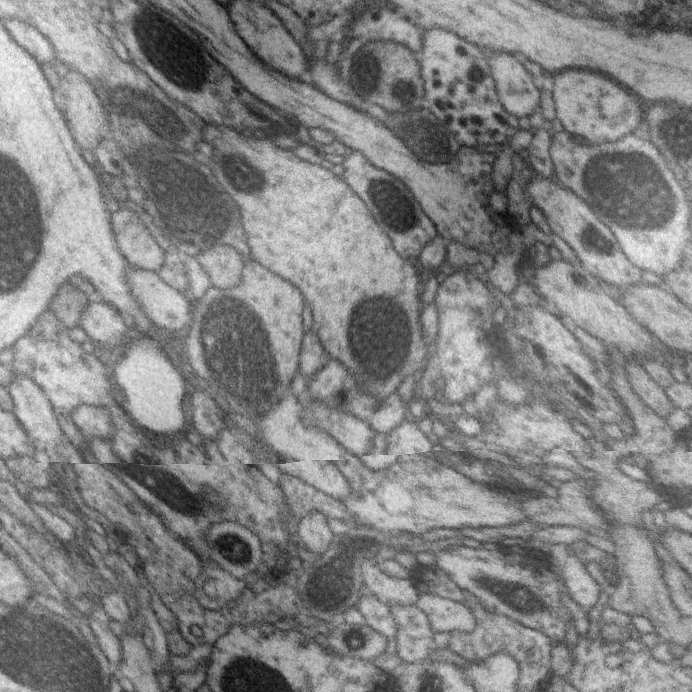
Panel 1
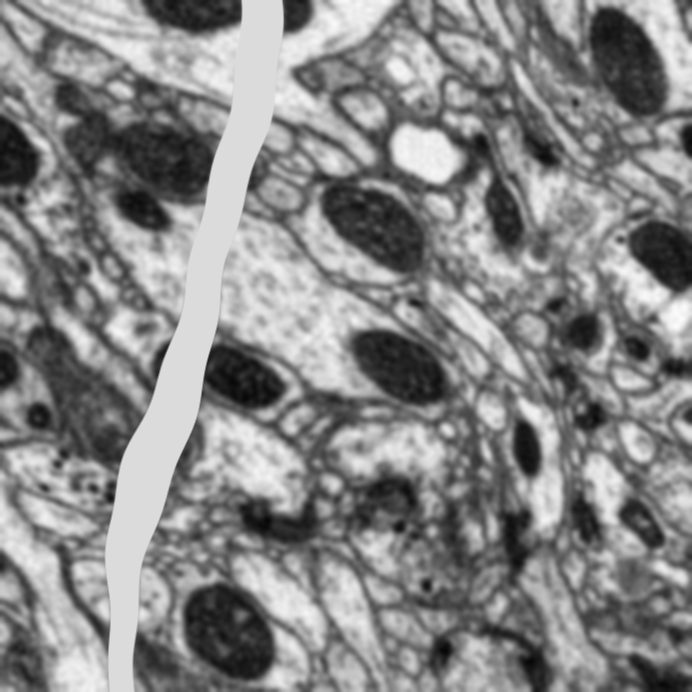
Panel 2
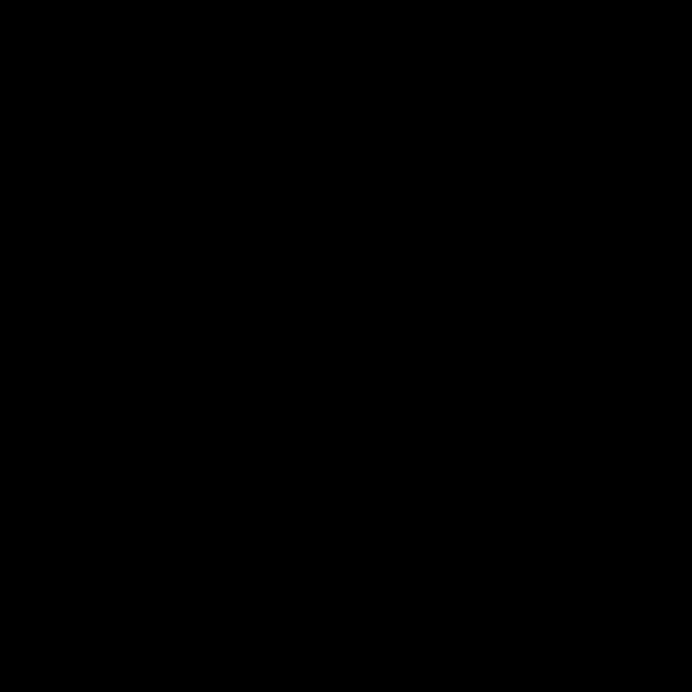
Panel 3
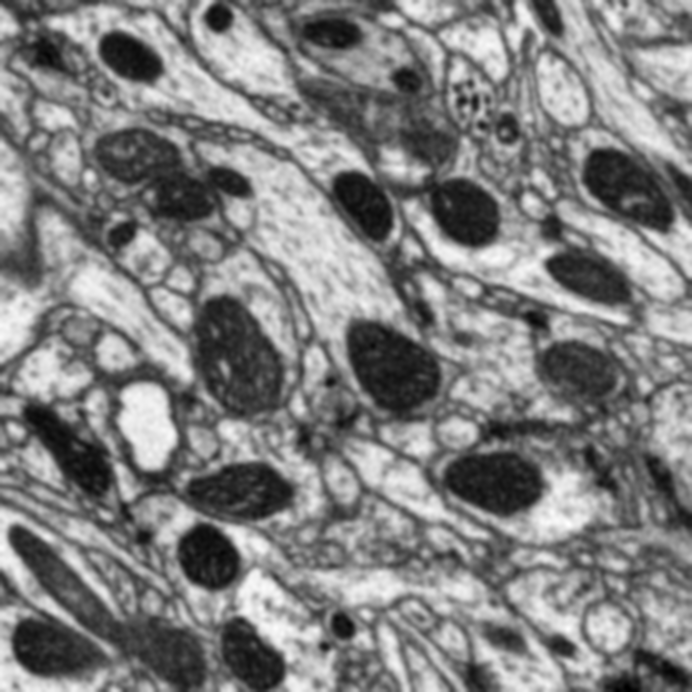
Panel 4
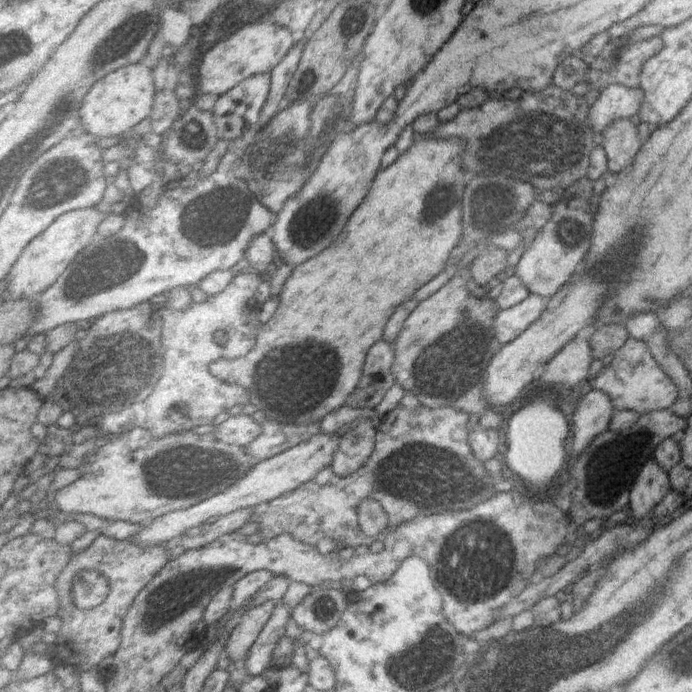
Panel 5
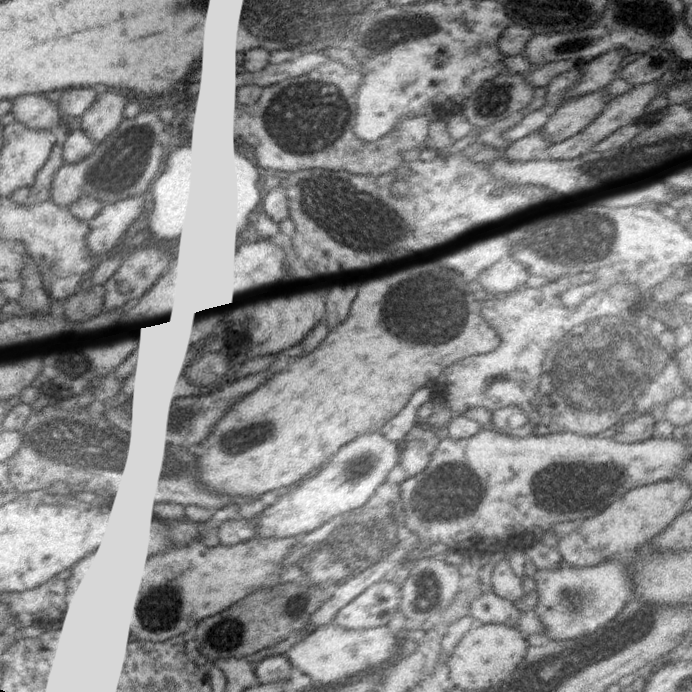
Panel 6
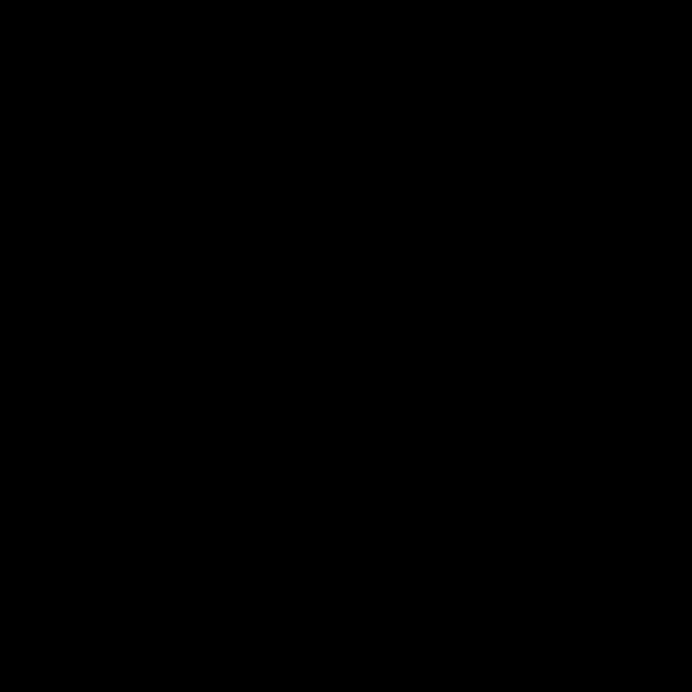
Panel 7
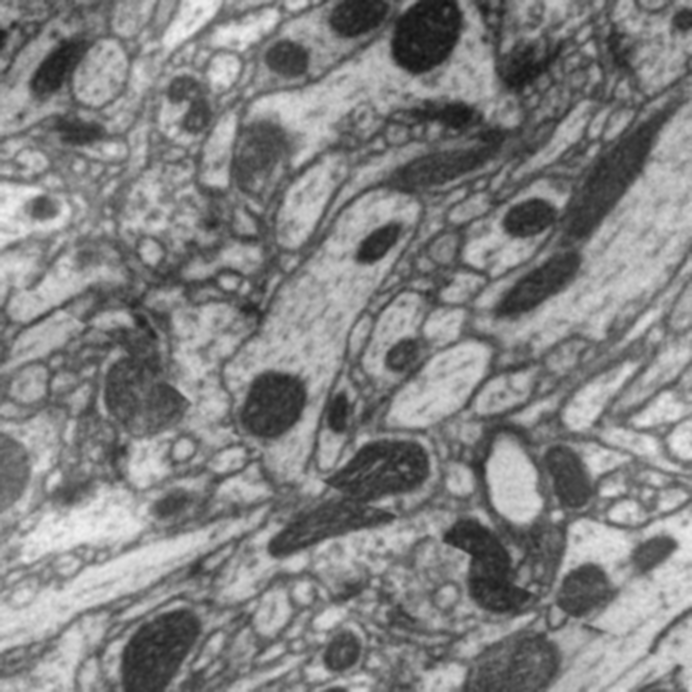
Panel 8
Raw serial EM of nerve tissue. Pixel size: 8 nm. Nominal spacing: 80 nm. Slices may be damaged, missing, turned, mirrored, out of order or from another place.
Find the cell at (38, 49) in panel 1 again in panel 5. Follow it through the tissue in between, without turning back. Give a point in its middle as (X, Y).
(617, 102)

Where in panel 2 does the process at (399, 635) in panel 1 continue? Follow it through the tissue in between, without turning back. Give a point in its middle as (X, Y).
(653, 409)

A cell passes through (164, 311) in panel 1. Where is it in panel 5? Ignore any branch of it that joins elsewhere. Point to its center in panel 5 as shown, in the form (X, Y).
(511, 324)

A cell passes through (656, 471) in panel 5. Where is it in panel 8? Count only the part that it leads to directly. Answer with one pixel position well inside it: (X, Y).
(627, 513)

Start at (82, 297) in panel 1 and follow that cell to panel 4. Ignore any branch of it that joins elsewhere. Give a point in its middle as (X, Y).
(80, 333)

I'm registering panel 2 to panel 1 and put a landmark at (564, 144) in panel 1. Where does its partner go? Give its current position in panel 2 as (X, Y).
(174, 569)

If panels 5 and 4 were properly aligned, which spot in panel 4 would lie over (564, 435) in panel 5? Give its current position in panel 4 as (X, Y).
(120, 428)

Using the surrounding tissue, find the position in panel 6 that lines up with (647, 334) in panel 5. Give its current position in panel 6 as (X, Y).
(41, 299)

